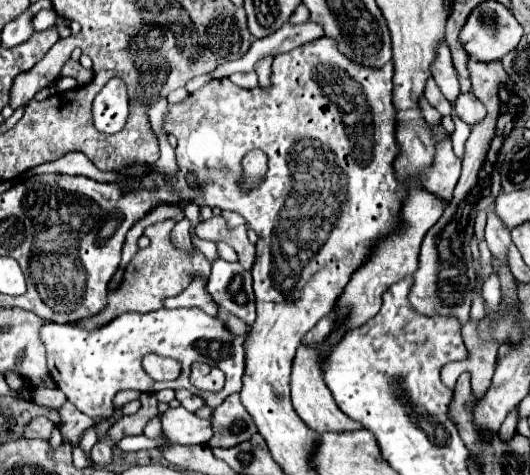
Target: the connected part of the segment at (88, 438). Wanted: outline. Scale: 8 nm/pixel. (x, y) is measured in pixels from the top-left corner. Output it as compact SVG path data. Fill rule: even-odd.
M90 427L90 429L84 433L82 441L80 441L80 447L82 447L82 451L86 453L86 457L90 457L90 451L92 451L92 447L96 445L96 441L98 441L96 431L94 431L94 427Z

